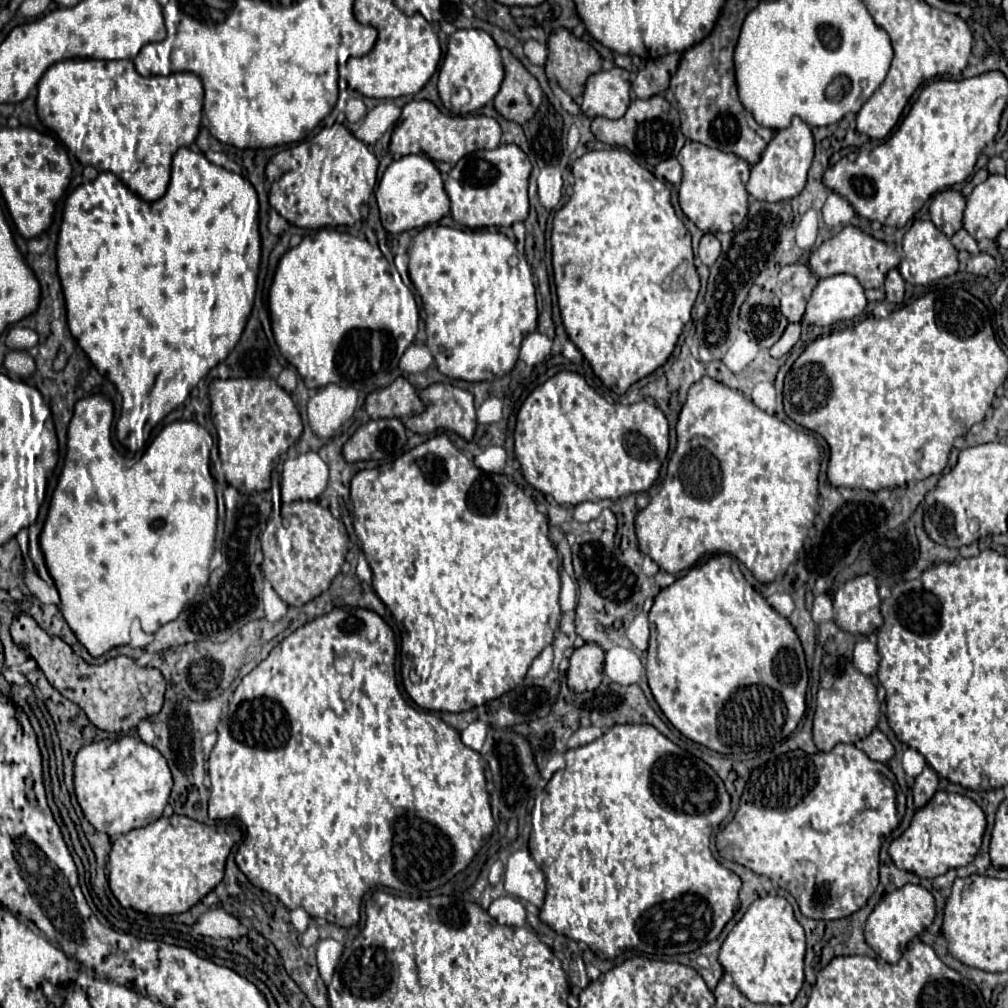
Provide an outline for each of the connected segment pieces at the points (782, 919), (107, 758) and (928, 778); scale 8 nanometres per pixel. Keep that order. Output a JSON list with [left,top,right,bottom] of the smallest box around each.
[[719,895,805,1005],[75,735,173,837],[913,767,939,807]]

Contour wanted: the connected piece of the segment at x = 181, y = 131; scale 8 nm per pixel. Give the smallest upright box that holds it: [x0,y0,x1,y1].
[37,59,203,201]

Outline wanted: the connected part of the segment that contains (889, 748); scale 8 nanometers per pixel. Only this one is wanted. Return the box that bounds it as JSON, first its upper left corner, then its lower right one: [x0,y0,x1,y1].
[863,729,895,763]

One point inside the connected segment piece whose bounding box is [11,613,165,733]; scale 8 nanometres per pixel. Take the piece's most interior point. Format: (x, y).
(116, 695)

